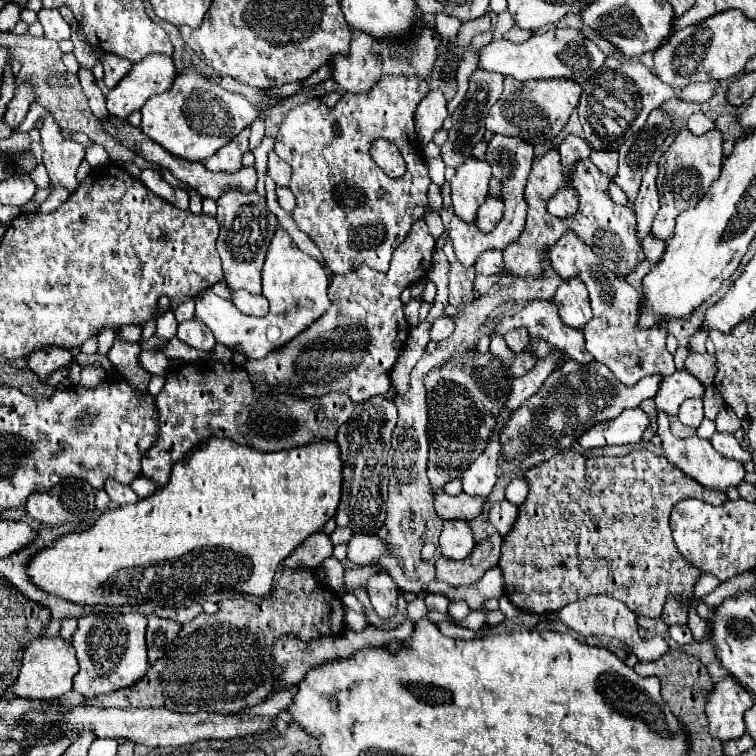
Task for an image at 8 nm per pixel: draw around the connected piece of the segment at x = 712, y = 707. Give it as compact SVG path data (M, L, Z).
M724 678L722 682L718 682L706 704L712 738L720 742L740 738L746 732L744 712L750 706L754 706L754 696L740 688L734 678Z

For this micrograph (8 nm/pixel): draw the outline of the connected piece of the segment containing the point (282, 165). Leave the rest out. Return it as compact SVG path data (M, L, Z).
M274 152L268 154L268 174L276 186L288 186L290 184L290 174L292 174L290 166L284 160L280 160Z

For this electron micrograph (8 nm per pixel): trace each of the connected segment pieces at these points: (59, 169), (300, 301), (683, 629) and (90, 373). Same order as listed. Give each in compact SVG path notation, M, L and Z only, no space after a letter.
M40 114L40 116L46 118L40 134L42 134L42 148L44 148L42 162L46 166L50 184L54 187L66 188L72 194L78 188L76 170L84 160L86 150L80 144L62 138L60 128L54 124L50 114Z
M278 228L270 242L262 270L262 288L264 288L264 296L270 302L270 312L264 317L243 314L231 300L216 296L212 290L206 290L196 300L194 314L204 326L212 328L216 342L232 350L244 352L250 360L264 358L272 350L284 346L300 332L304 332L312 322L324 316L330 308L328 276L324 268L314 258L304 254L296 244L292 244L284 228Z
M670 626L670 638L680 646L692 642L692 634L688 626Z
M90 364L82 370L82 376L80 376L80 386L82 388L96 388L102 380L106 378L106 372L100 364Z

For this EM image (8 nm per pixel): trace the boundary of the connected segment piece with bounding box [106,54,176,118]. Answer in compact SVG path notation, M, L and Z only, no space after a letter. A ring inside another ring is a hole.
M150 54L136 62L132 70L106 96L106 108L118 118L128 118L140 110L148 98L166 92L176 78L176 68L170 56Z

